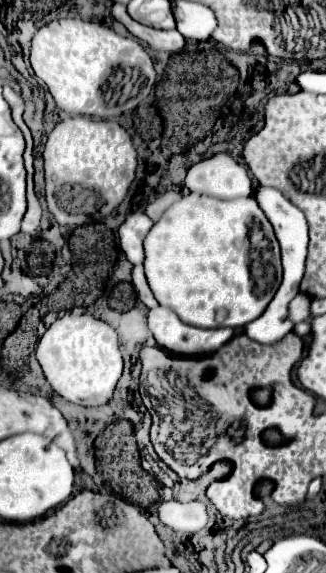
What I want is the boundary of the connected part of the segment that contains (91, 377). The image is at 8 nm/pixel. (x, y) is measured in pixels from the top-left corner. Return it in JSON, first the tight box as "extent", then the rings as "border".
{"extent":[35,313,123,407],"border":[[[65,313],[59,317],[39,339],[35,347],[35,359],[39,361],[47,383],[57,395],[85,407],[107,403],[123,371],[115,329],[89,313]]]}

